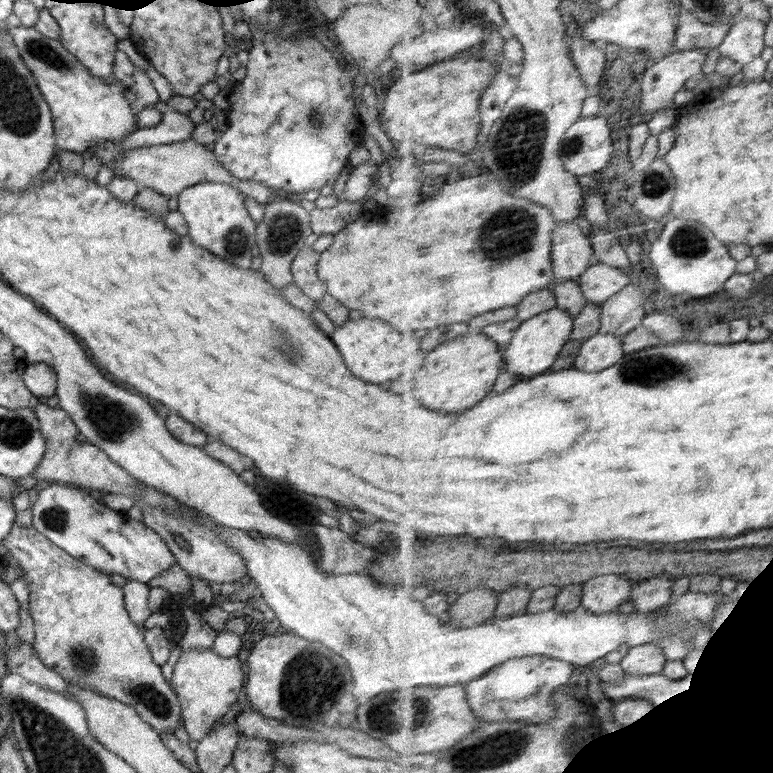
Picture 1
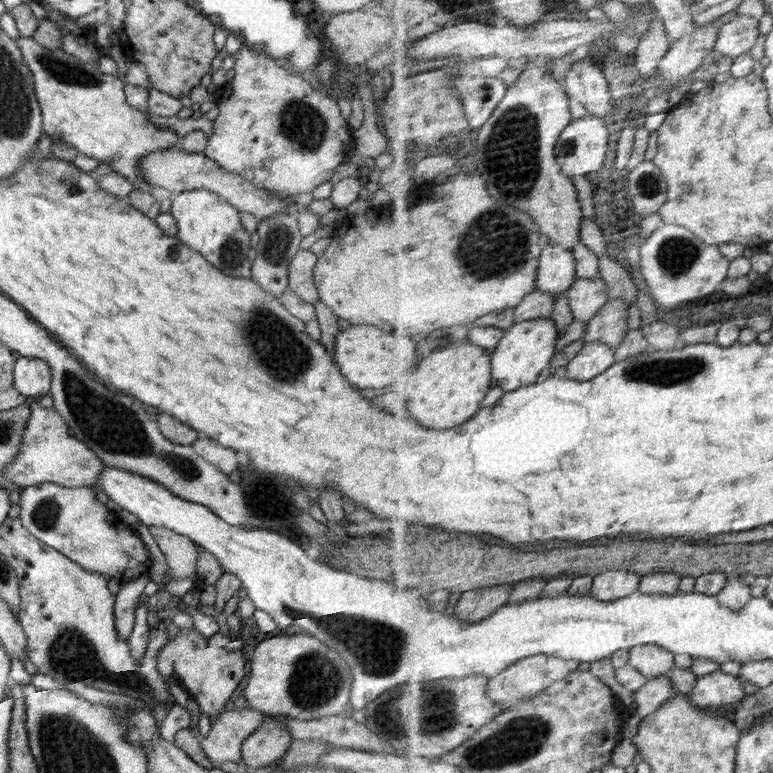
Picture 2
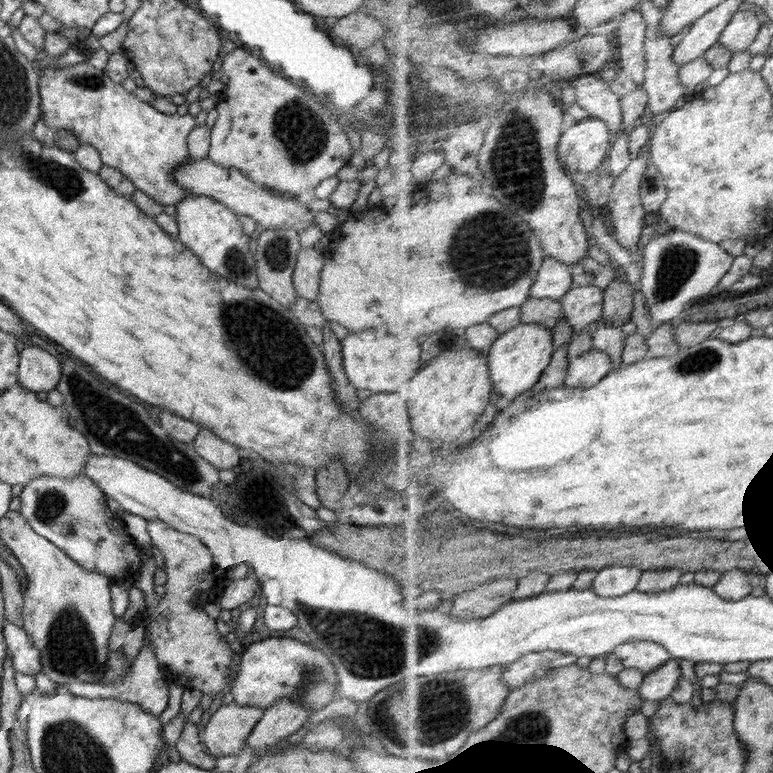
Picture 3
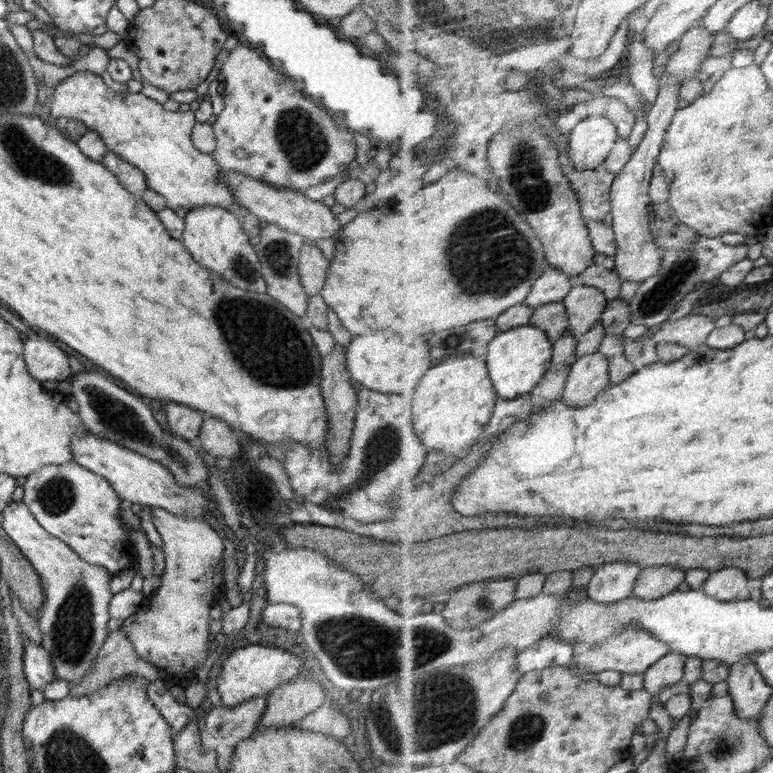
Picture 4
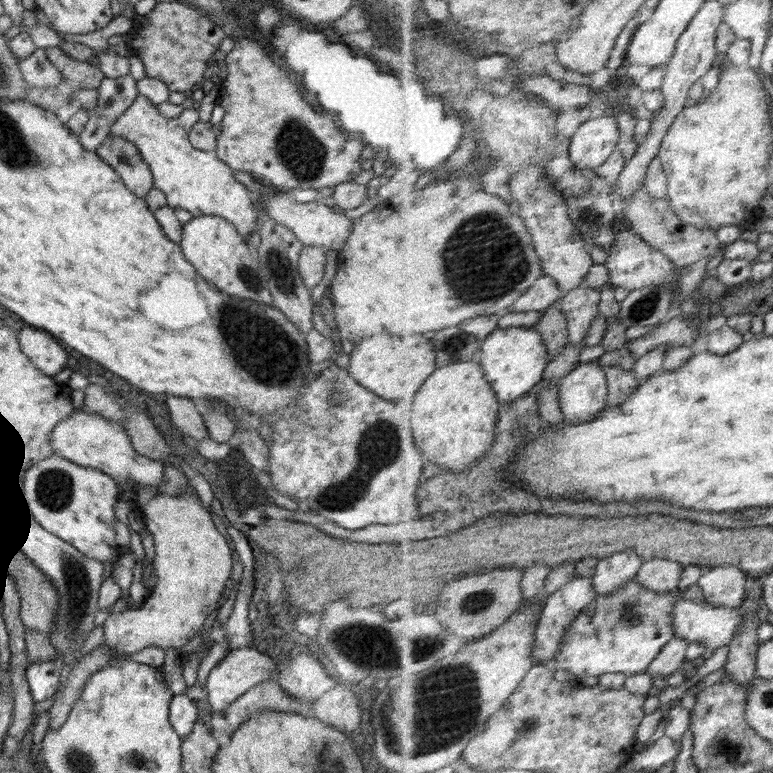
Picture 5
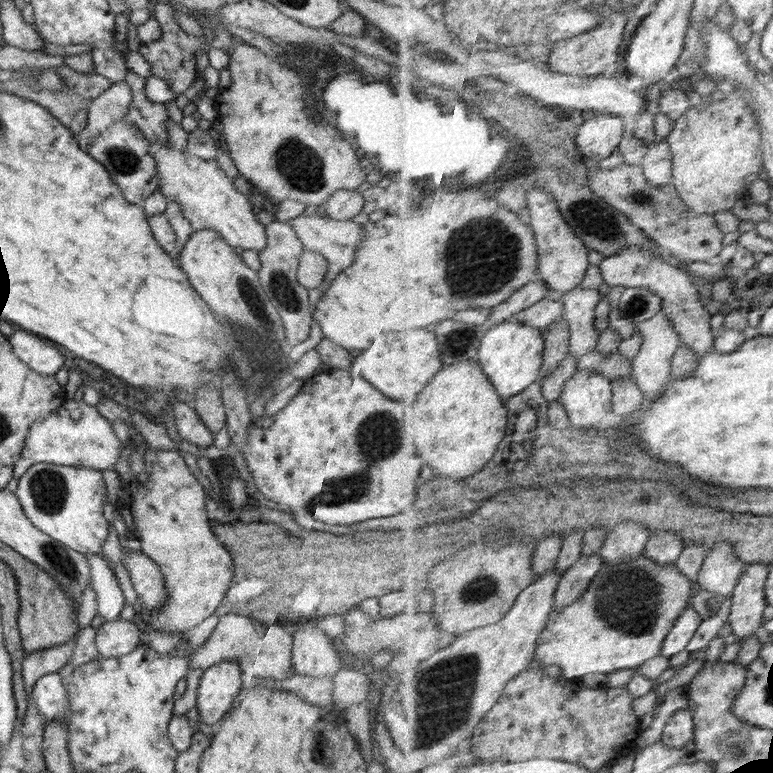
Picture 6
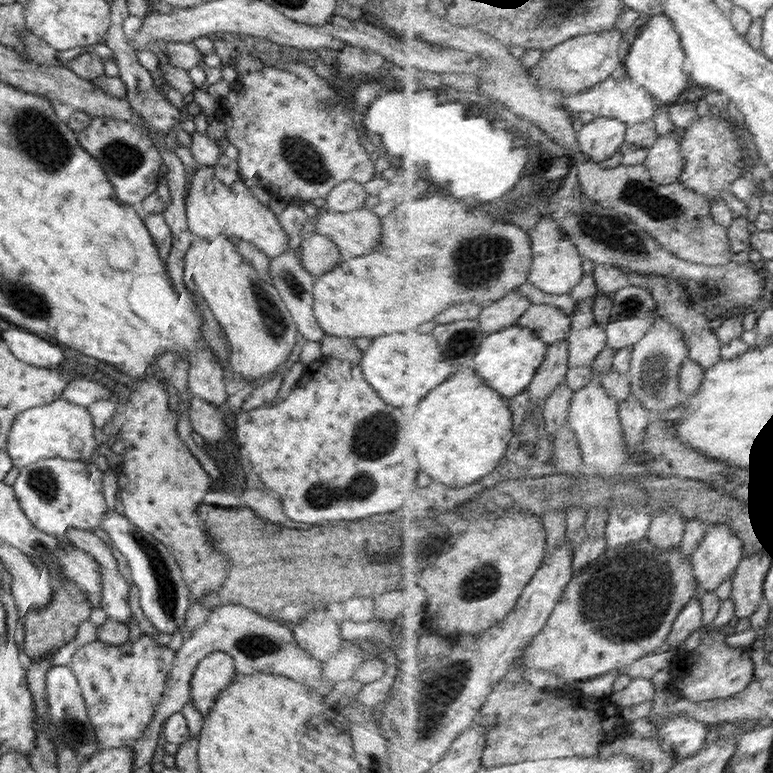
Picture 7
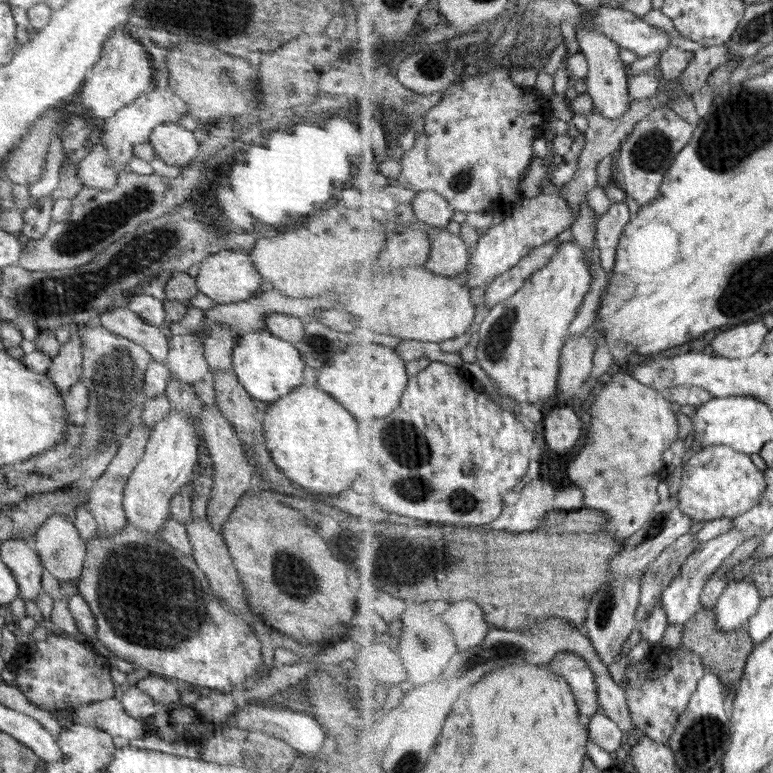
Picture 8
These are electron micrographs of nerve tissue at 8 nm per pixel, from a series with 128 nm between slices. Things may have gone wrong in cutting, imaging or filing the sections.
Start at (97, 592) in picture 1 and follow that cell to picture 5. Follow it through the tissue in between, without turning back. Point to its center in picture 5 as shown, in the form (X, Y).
(77, 578)

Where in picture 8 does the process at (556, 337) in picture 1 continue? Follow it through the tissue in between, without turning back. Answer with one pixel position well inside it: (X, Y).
(265, 368)

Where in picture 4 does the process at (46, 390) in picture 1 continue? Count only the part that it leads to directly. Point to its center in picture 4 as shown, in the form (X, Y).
(45, 360)

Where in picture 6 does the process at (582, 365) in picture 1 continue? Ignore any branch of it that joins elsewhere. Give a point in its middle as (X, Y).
(589, 398)

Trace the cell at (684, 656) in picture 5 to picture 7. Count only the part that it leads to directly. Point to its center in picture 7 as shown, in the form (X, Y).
(692, 620)

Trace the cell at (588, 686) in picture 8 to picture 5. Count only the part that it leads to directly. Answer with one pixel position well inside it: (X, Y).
(242, 668)

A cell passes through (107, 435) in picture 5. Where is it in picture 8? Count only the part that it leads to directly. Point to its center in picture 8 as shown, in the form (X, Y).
(744, 424)

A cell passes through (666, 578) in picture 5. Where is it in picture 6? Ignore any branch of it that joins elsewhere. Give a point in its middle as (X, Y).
(666, 549)

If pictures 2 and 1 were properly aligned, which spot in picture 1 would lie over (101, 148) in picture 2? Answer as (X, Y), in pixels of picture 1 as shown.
(108, 145)

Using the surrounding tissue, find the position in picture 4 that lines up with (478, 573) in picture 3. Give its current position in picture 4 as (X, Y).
(473, 576)

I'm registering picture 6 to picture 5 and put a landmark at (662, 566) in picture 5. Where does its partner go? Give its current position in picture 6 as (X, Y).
(664, 560)

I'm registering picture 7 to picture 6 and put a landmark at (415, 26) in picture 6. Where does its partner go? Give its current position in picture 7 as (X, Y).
(420, 15)

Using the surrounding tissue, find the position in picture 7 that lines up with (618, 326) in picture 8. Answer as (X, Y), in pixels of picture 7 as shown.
(151, 331)

